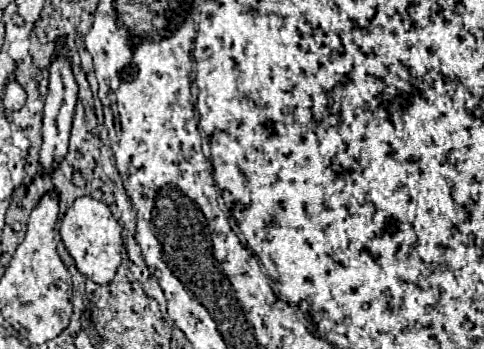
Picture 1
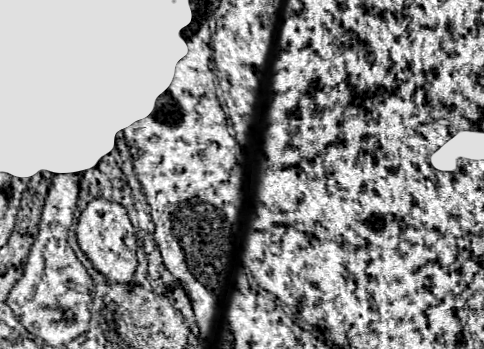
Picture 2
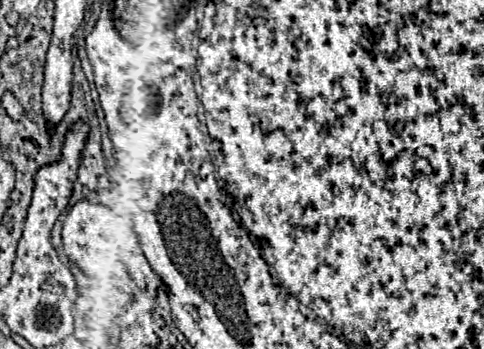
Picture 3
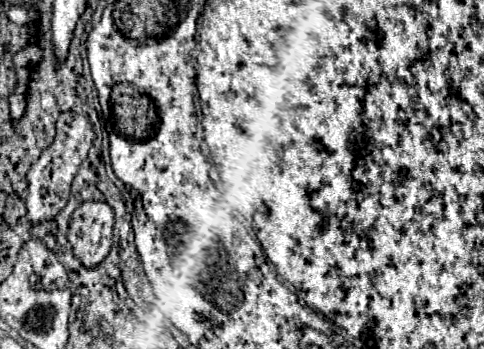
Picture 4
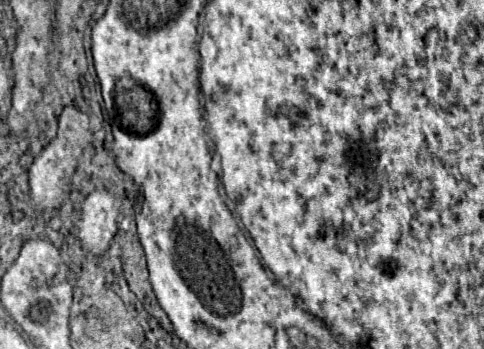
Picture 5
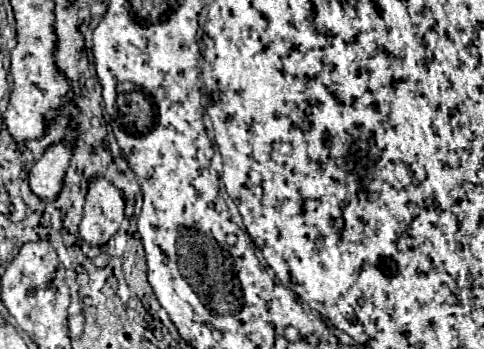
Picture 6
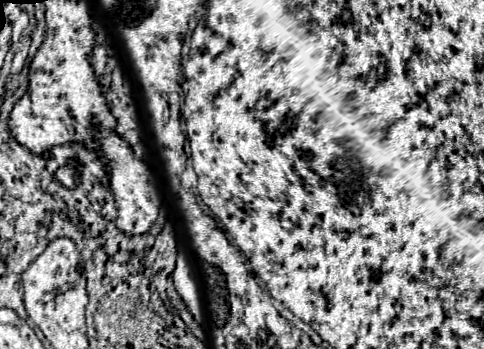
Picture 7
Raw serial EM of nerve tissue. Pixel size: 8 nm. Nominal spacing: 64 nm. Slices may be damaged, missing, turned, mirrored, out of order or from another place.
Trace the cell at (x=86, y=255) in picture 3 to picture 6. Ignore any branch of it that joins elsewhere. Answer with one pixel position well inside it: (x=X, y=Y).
(x=103, y=212)

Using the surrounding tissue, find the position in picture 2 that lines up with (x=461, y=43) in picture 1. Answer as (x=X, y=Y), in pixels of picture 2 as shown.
(x=446, y=39)

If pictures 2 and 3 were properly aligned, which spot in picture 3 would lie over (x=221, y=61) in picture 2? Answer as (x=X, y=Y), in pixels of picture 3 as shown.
(x=202, y=49)

